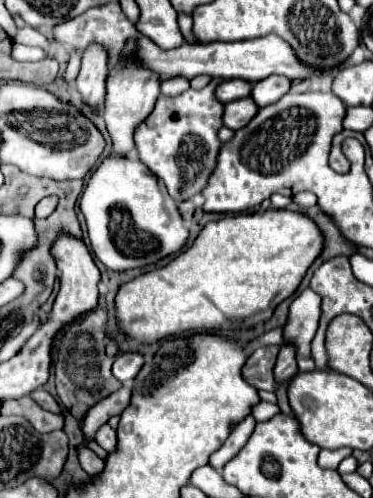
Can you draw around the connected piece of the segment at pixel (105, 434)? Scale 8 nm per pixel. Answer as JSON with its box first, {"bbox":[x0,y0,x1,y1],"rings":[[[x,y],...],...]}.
{"bbox":[96,425,118,453],"rings":[[[110,425],[100,427],[100,431],[96,433],[96,443],[98,443],[104,451],[108,451],[108,453],[116,451],[116,441],[118,441],[116,431],[114,431]]]}

